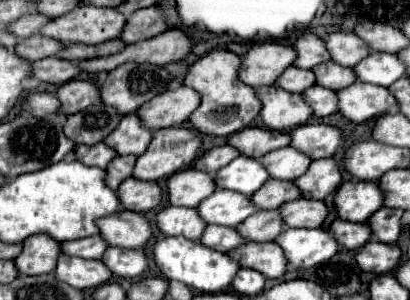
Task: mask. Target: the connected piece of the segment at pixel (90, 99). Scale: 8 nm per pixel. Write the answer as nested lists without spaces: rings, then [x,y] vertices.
[[[73,79],[57,89],[57,97],[61,101],[61,113],[63,115],[73,115],[97,101],[101,101],[99,85],[93,81],[81,81]]]

